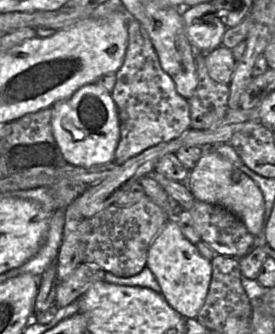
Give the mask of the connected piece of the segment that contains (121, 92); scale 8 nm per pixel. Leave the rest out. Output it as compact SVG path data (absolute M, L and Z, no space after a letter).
M129 18L128 46L124 62L115 76L115 86L110 94L118 109L120 139L114 163L122 164L145 149L175 139L191 128L188 100L176 91L173 80L161 67L147 31L134 18Z

